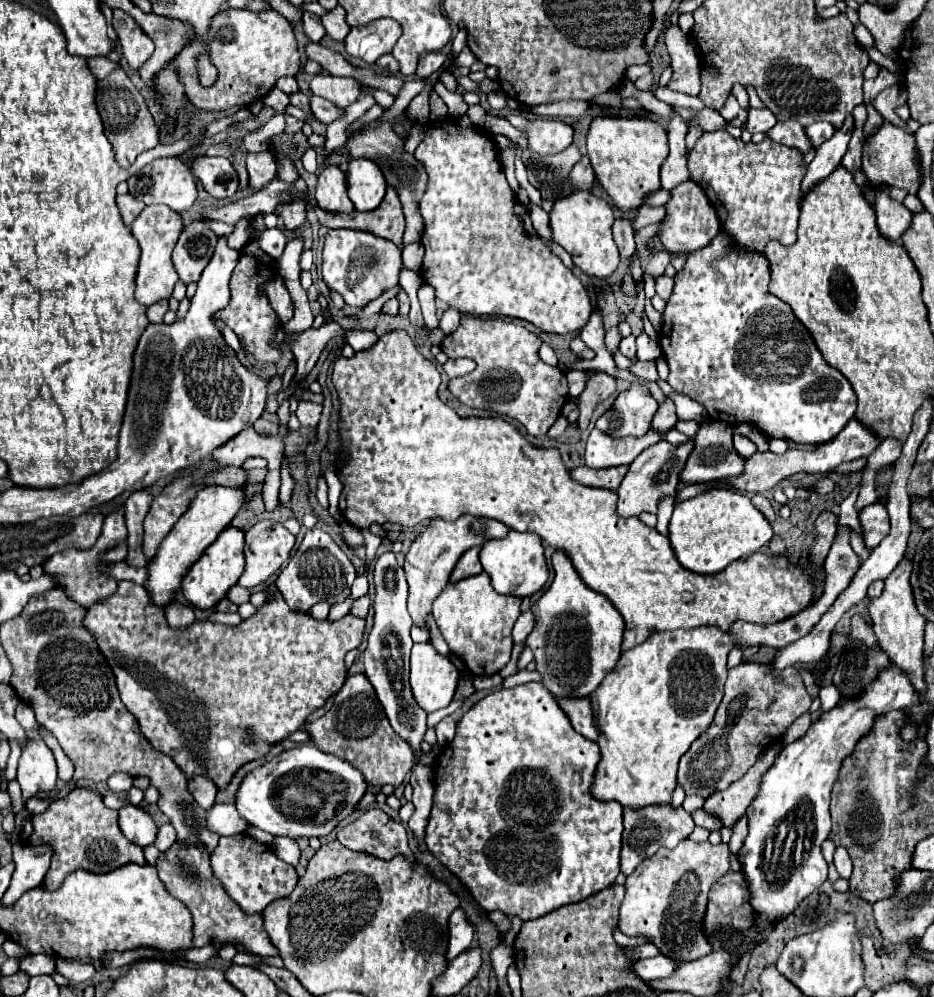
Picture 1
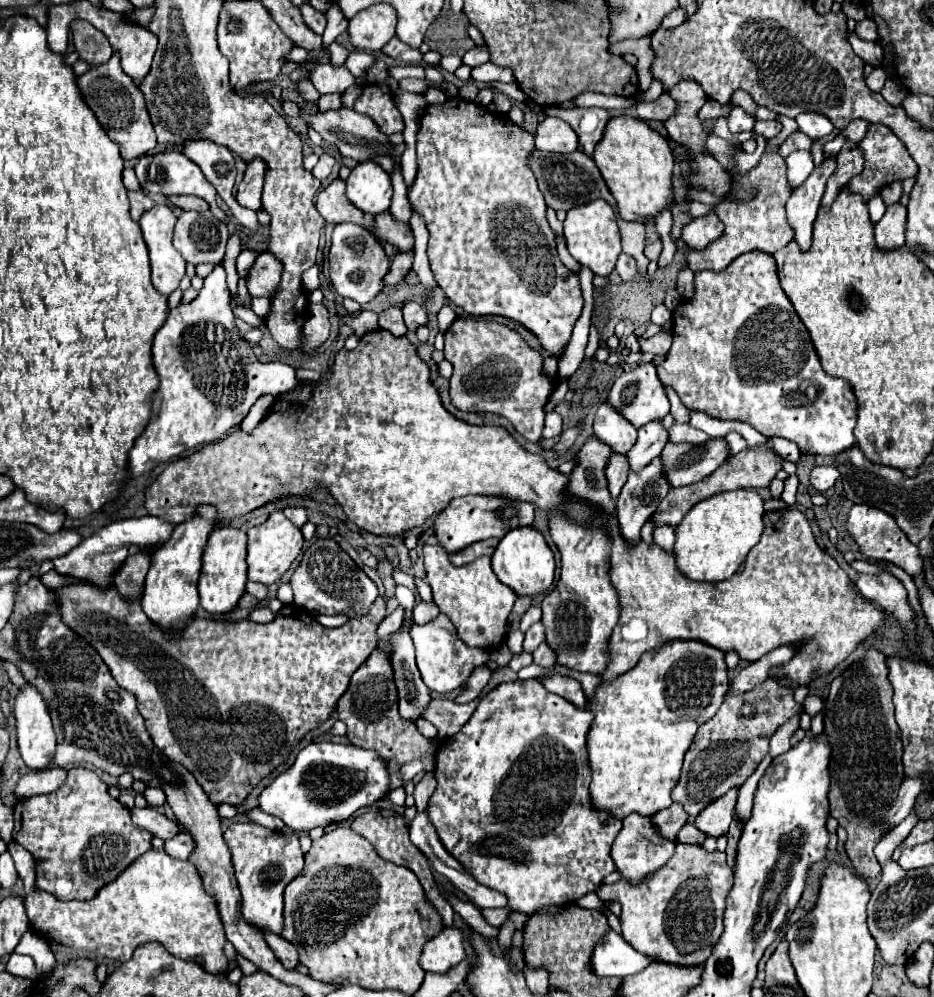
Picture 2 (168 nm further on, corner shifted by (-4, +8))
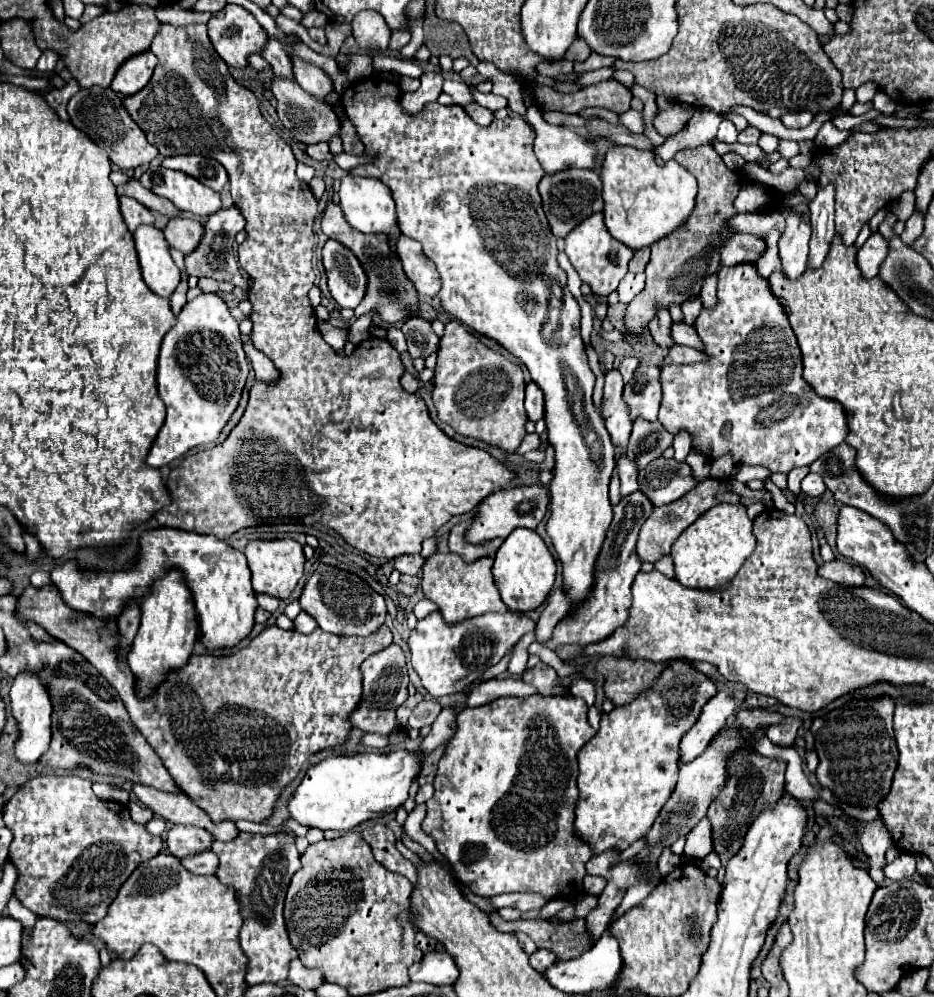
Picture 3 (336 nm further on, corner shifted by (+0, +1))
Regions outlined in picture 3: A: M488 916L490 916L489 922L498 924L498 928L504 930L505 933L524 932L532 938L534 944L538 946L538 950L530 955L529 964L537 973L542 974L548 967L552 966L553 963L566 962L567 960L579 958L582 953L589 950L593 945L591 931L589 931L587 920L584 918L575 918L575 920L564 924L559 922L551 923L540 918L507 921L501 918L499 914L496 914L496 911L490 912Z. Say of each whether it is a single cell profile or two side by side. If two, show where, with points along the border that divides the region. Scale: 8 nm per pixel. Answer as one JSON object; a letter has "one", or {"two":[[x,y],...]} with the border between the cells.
{"A":{"two":[[538,949],[544,948],[551,952],[554,955],[555,962]]}}

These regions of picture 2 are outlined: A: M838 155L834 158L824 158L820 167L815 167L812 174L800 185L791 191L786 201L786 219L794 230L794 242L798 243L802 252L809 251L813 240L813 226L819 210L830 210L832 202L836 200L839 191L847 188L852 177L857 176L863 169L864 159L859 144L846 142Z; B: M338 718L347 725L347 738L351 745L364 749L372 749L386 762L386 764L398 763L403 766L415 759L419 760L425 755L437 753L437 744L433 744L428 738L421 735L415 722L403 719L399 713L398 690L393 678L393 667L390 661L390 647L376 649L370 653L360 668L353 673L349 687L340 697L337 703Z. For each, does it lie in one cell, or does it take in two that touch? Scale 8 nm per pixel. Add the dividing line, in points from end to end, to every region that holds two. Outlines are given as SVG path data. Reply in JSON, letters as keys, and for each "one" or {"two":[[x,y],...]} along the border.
{"A":{"two":[[834,157],[835,167],[824,184],[824,191],[820,200],[822,208]]},"B":"one"}

